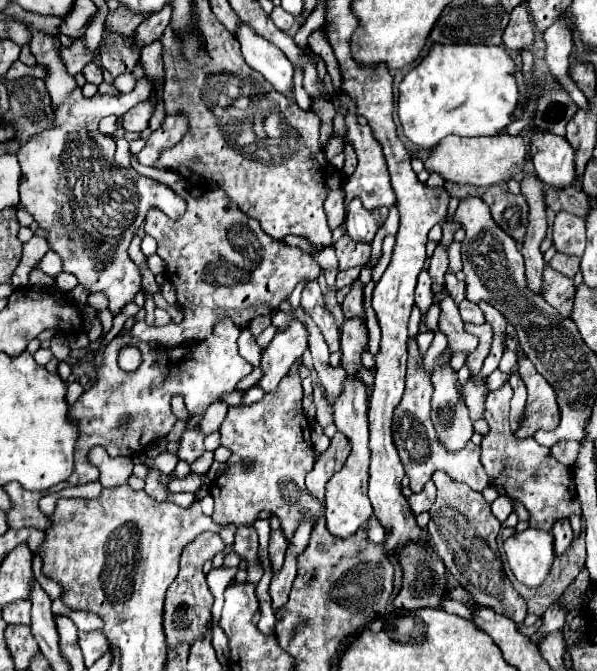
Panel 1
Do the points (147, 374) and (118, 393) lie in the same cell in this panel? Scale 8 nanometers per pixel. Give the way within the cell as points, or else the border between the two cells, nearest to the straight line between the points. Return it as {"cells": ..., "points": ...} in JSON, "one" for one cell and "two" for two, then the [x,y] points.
{"cells":"one","points":[[131,384]]}

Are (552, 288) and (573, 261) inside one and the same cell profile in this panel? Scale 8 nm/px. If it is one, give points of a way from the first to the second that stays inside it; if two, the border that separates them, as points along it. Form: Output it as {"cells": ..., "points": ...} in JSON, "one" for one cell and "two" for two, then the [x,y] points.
{"cells":"two","points":[[548,265],[551,266],[553,270],[556,270],[557,272],[560,272],[561,274],[568,276],[569,278],[574,278]]}

